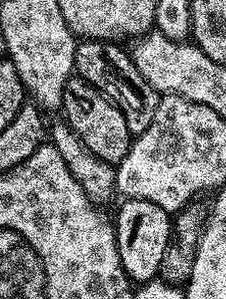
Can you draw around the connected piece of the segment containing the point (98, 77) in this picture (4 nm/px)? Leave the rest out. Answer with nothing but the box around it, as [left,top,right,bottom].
[75,39,159,137]

